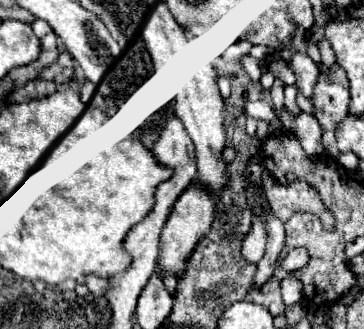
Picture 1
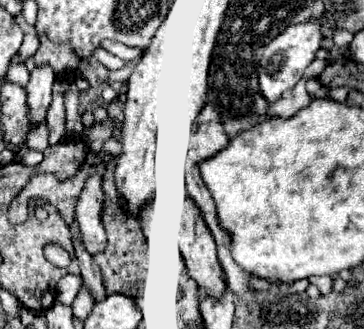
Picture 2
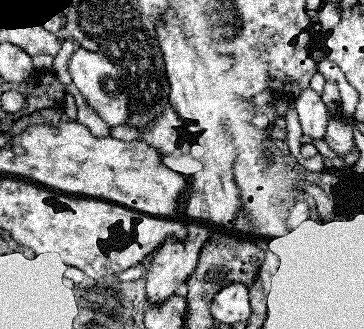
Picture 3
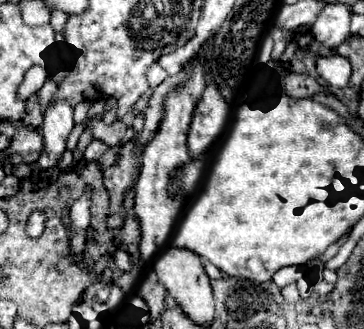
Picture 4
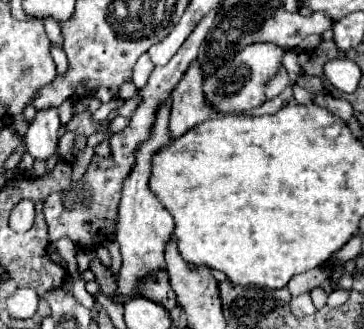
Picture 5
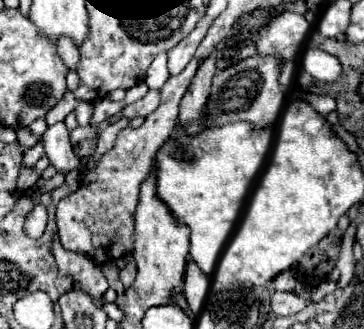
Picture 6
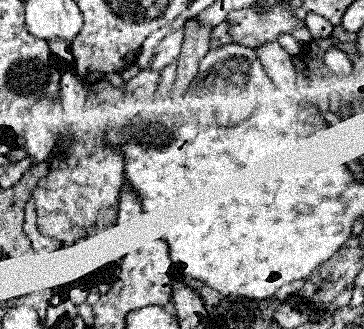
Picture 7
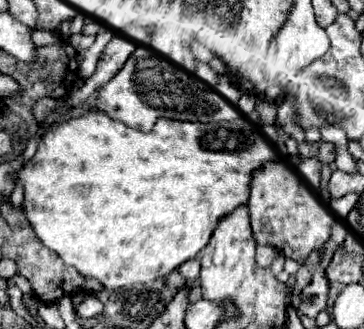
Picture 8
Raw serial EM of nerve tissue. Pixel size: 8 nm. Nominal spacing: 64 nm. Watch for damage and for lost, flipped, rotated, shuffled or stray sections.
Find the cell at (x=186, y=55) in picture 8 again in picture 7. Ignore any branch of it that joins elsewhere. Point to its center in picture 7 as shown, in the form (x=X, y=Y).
(x=195, y=47)

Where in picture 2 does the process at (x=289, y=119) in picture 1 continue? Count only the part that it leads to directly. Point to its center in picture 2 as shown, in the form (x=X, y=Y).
(x=38, y=137)

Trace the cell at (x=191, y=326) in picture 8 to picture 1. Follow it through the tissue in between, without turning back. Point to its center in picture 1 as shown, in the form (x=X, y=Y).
(x=254, y=326)

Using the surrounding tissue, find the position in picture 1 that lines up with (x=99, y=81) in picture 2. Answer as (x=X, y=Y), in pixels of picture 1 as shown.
(x=251, y=84)

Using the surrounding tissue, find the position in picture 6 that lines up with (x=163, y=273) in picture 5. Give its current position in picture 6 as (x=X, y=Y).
(x=177, y=278)

